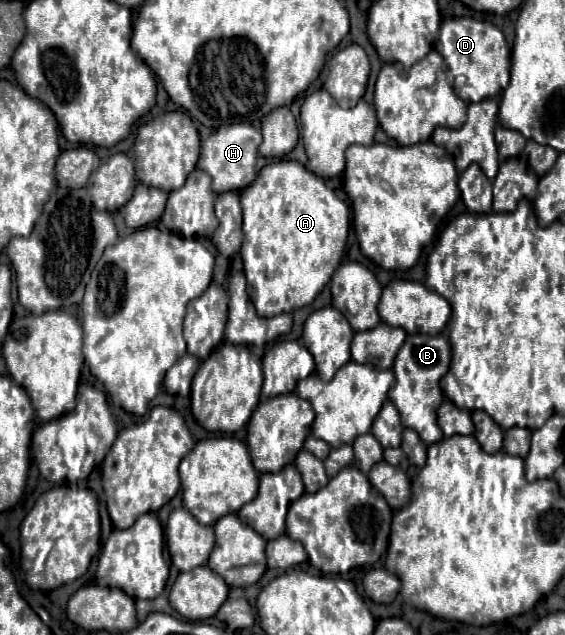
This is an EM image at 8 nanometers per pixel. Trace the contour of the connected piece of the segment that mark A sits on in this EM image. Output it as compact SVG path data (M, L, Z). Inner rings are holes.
M277 161L265 165L255 183L241 191L241 207L245 233L241 259L257 315L275 317L313 303L313 299L329 283L335 267L341 263L351 223L350 207L335 195L335 191L325 187L321 177L305 169L299 161Z

